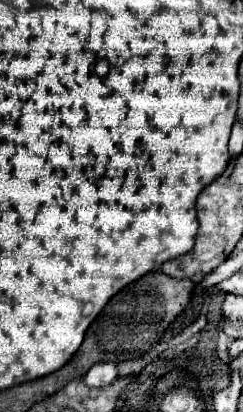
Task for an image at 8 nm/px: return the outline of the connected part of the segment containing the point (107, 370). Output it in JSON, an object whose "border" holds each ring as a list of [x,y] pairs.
{"border":[[[112,362],[94,364],[82,378],[82,382],[90,388],[104,388],[116,378],[116,366]]]}

